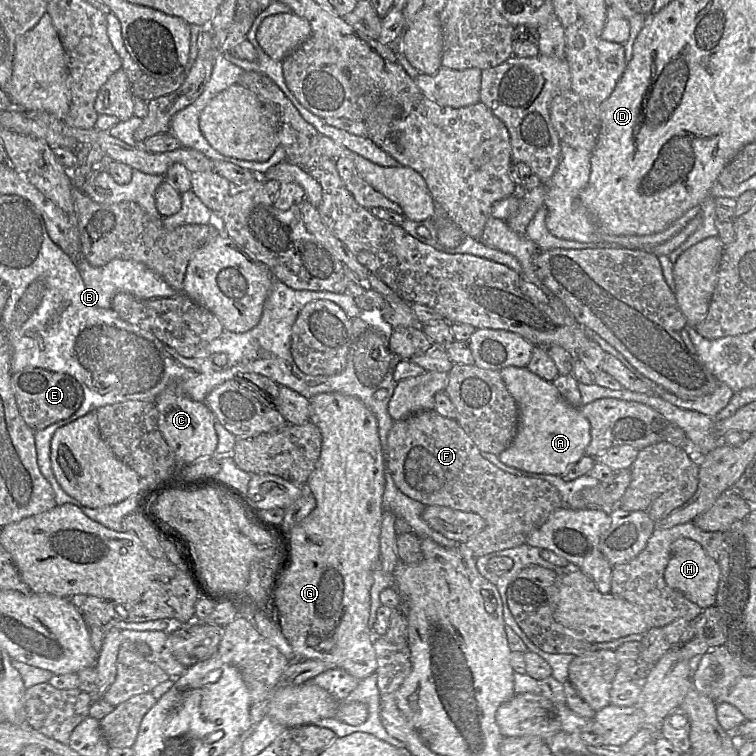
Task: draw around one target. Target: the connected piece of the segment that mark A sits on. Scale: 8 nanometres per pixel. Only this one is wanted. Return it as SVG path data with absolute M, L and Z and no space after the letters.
M507 367L499 371L509 393L519 409L517 434L511 445L501 452L499 460L505 465L535 474L562 476L568 468L576 464L586 453L591 441L590 422L579 408L569 404L552 382L546 381L525 368Z

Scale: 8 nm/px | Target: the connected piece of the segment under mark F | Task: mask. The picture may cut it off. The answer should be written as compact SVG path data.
M435 410L420 411L393 423L388 435L385 463L395 486L409 498L425 506L475 513L484 519L485 528L480 533L458 544L468 548L476 558L525 544L532 531L541 526L555 510L563 507L558 490L551 484L540 479L515 476L497 468L482 457L457 420L443 417Z

